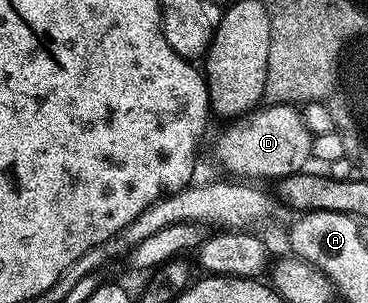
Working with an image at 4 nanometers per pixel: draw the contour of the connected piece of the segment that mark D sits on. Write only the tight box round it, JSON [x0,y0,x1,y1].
[212,104,314,180]

